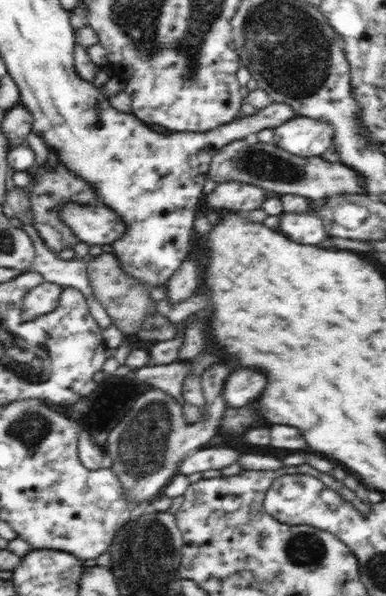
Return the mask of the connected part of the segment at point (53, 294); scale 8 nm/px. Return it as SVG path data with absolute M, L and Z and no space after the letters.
M49 281L28 290L21 306L22 323L54 311L60 305L63 292L62 286Z

